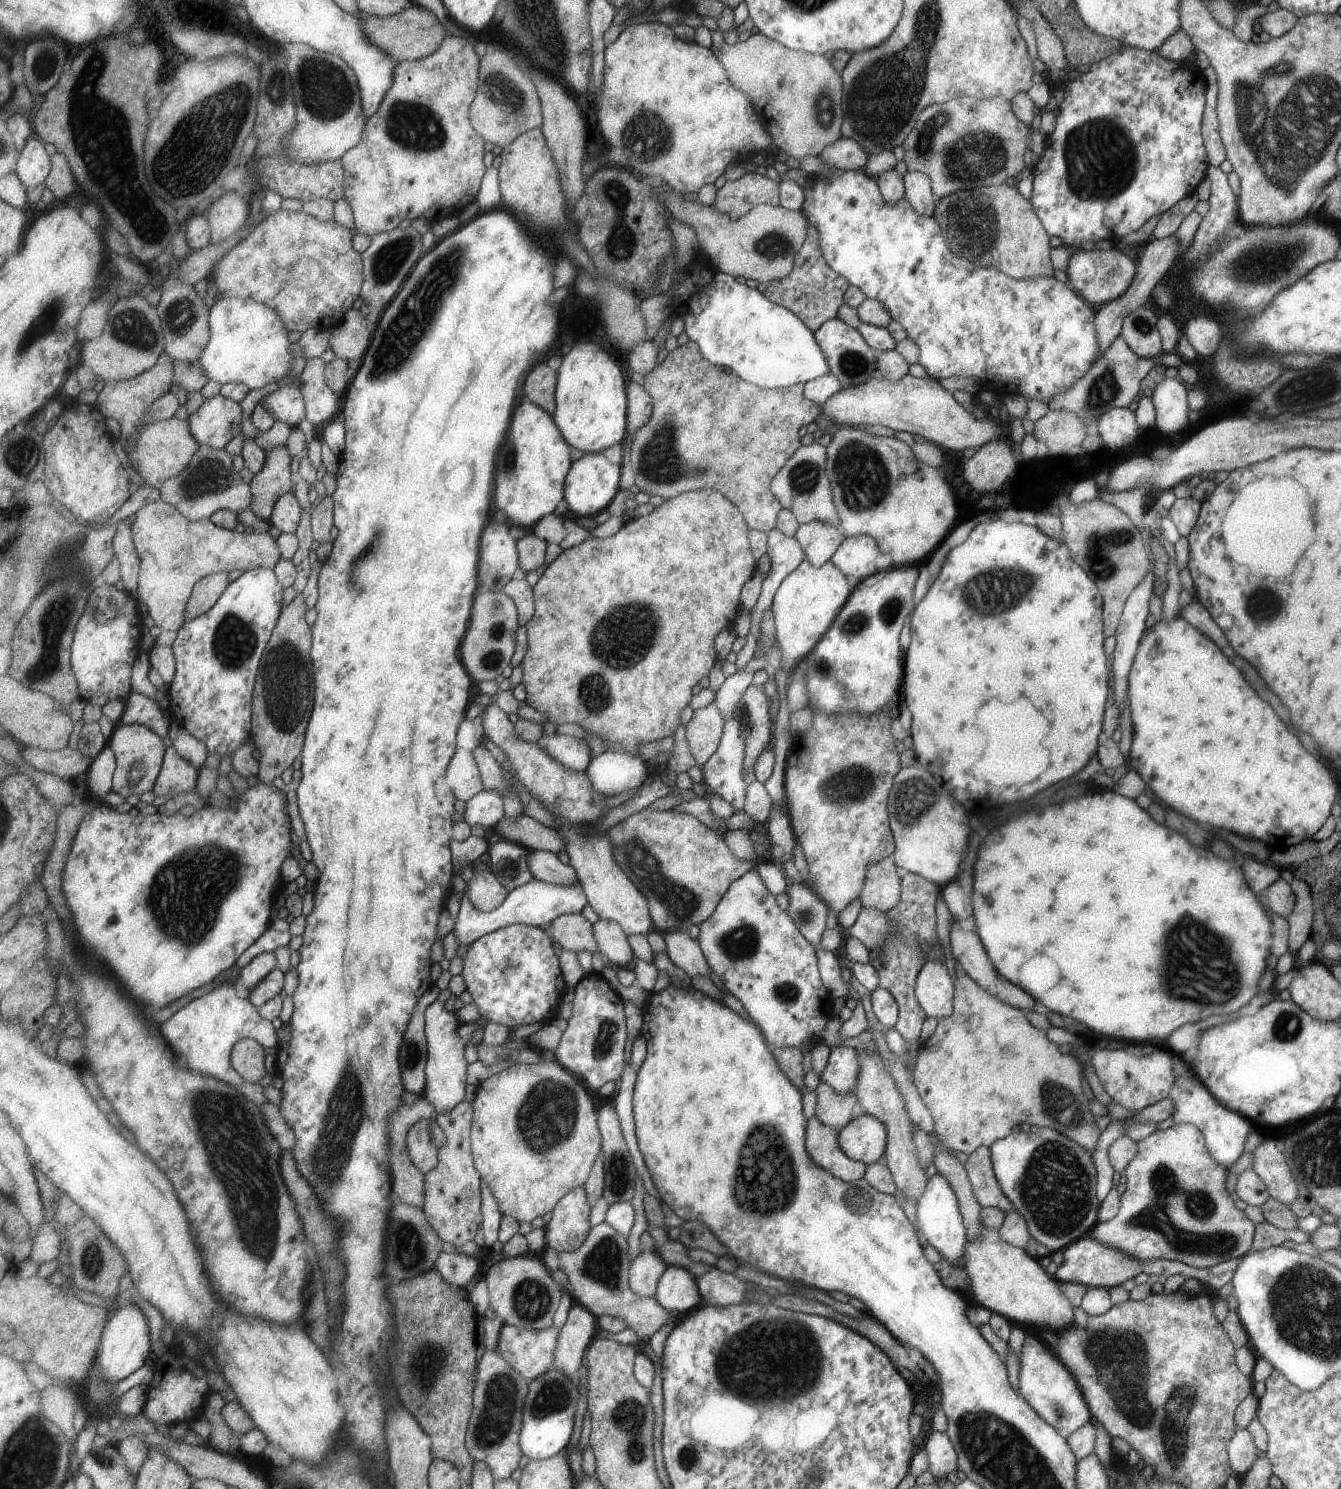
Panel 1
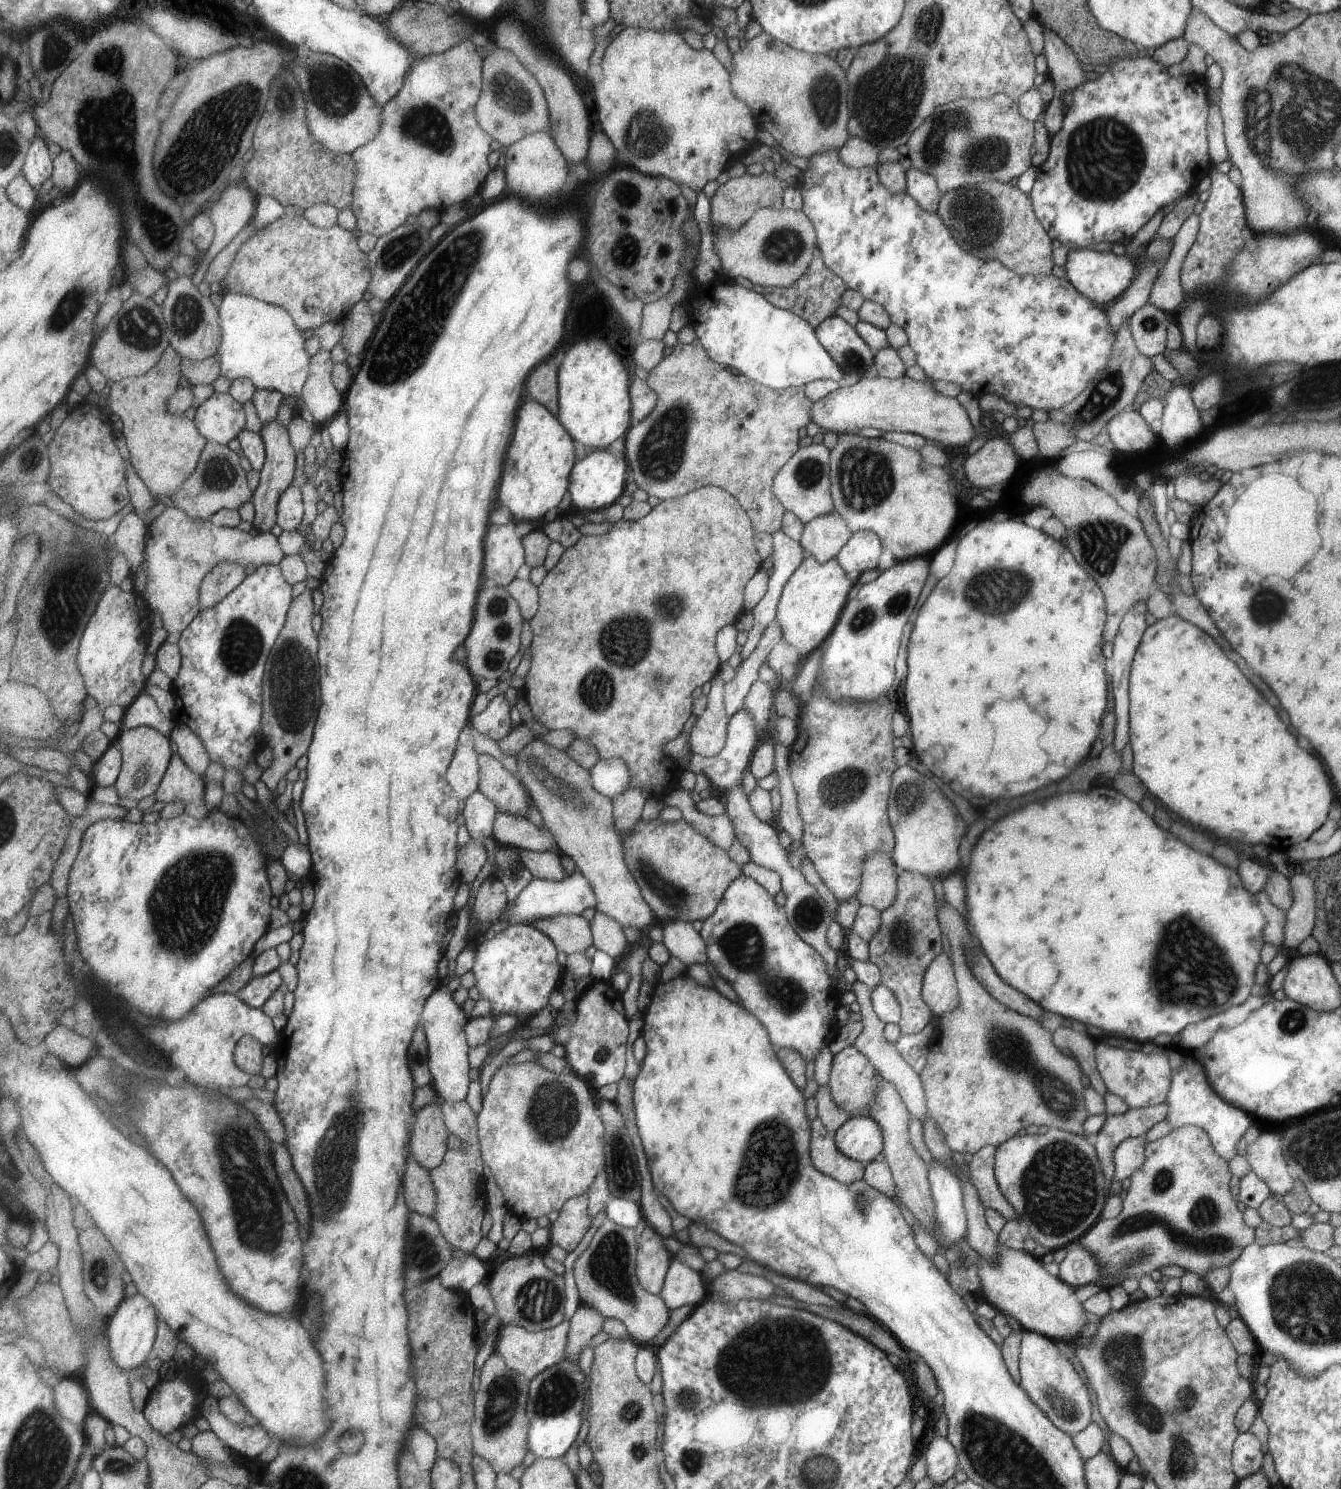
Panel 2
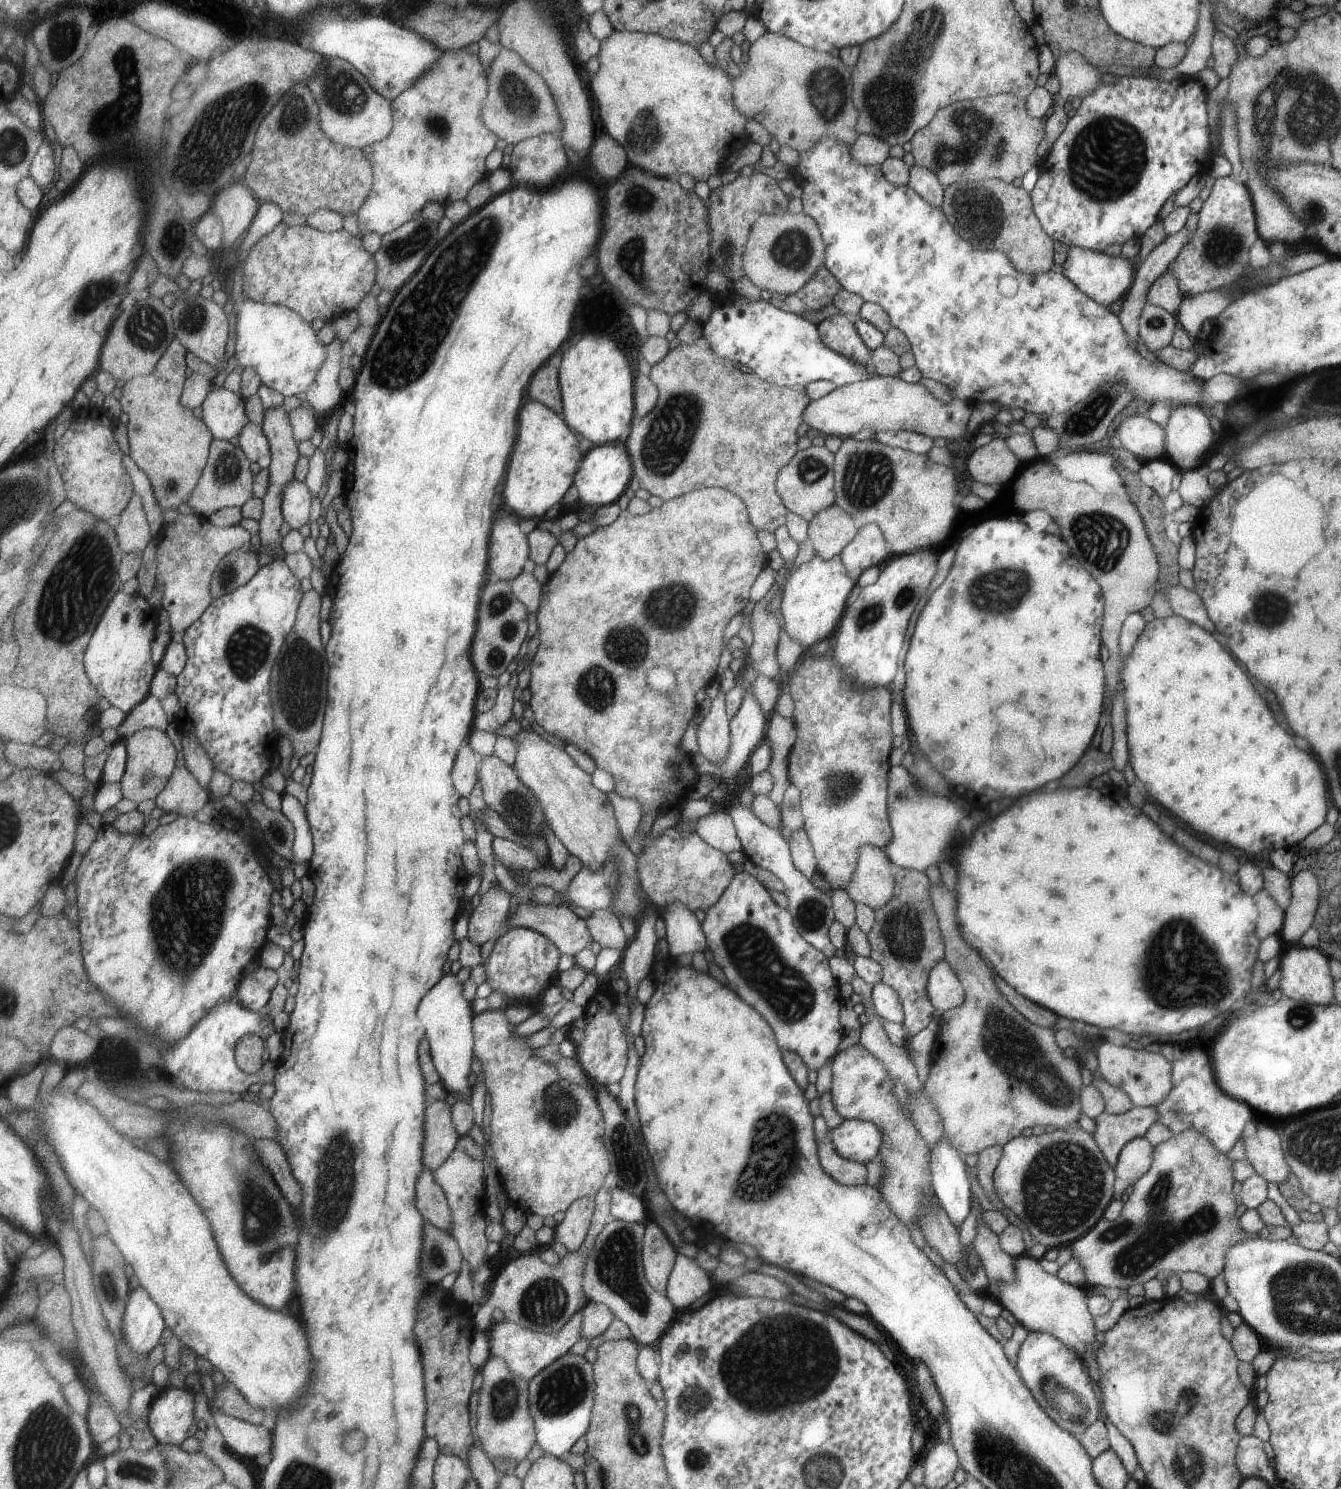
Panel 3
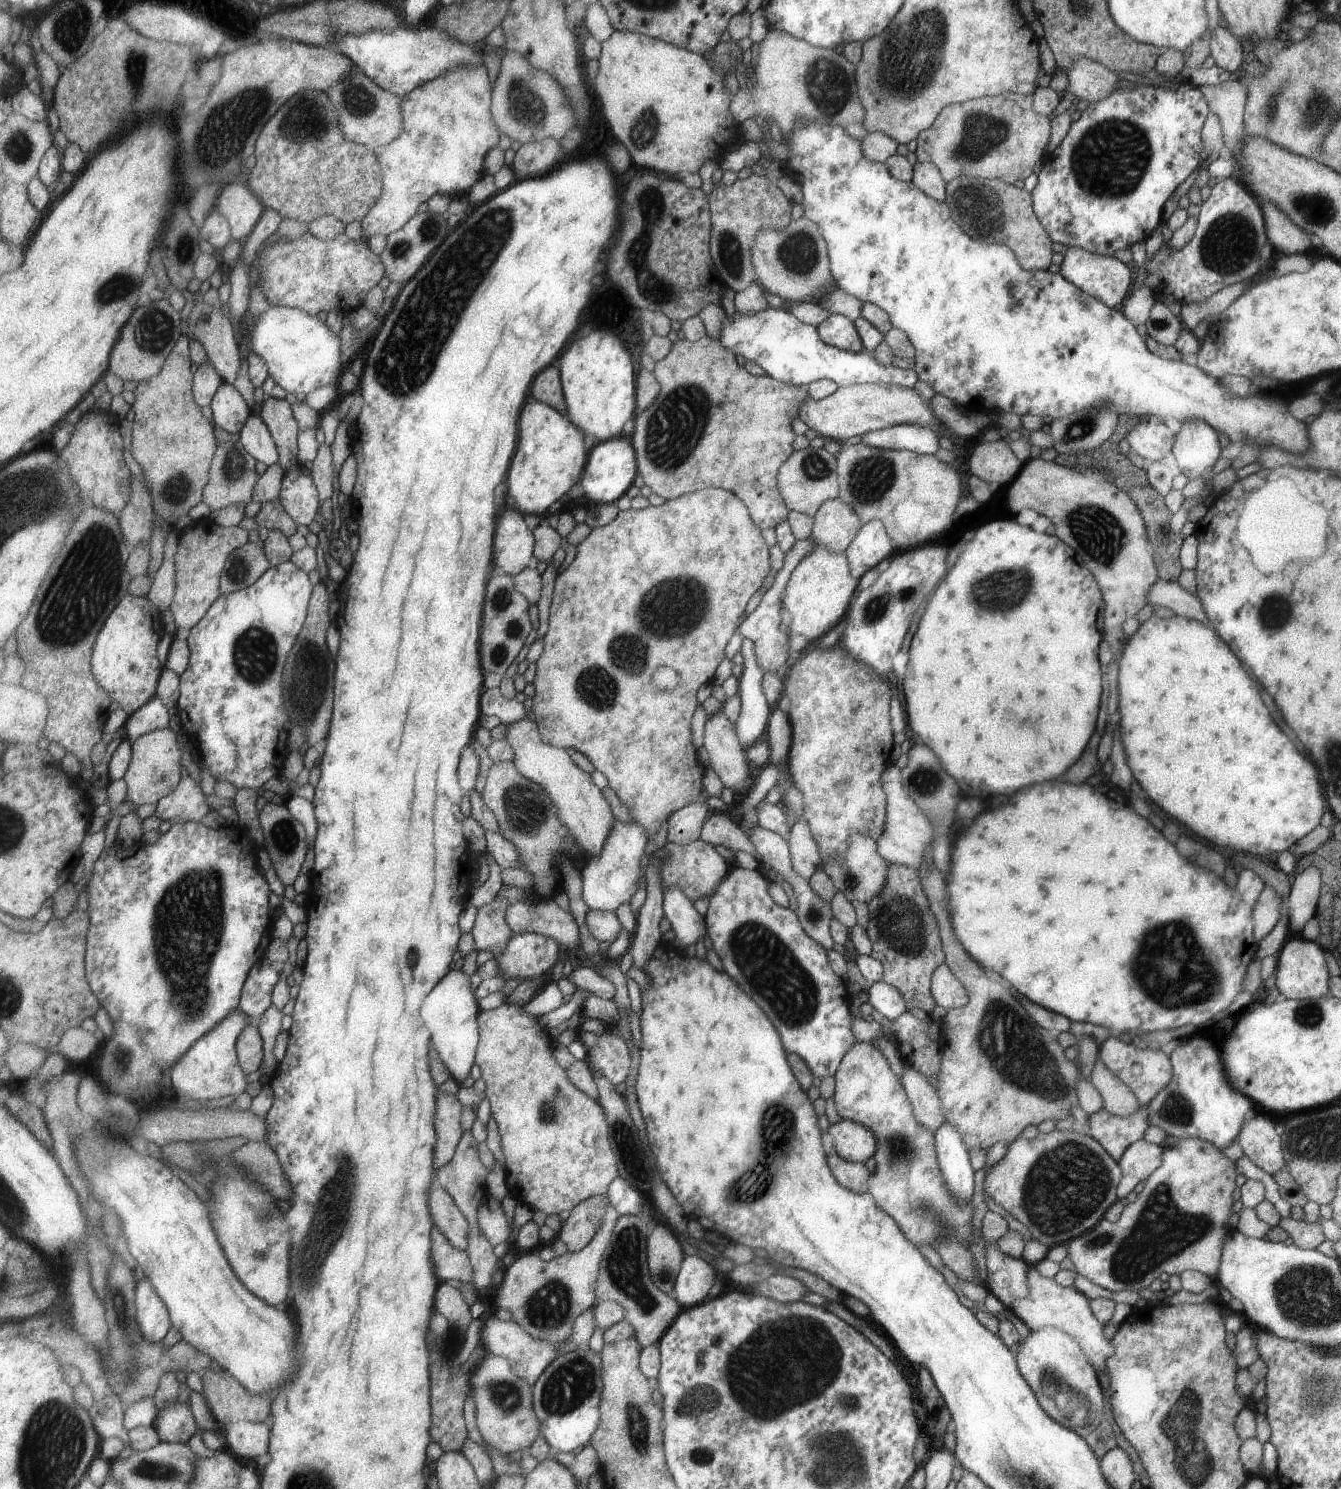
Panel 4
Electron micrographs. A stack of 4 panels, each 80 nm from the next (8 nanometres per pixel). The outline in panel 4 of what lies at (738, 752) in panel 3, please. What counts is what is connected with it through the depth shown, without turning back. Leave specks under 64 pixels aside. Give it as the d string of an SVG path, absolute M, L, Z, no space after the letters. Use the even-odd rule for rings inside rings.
M745 638L741 644L742 672L738 688L742 698L742 711L736 731L742 747L746 748L763 737L768 730L770 706L764 691L766 670L761 666L753 639Z

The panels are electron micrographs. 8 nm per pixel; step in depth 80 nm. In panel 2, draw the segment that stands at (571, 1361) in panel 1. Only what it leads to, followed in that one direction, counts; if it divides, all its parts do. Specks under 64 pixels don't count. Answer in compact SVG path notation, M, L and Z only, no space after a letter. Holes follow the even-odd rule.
M581 1303L571 1318L571 1328L566 1348L567 1359L577 1361L583 1348L592 1346L603 1337L607 1317L591 1305Z

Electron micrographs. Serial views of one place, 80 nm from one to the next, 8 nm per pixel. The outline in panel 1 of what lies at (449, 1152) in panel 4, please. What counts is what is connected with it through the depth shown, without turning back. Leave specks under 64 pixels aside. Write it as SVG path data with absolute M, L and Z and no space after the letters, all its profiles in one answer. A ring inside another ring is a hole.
M419 1120L417 1124L411 1126L408 1131L407 1148L409 1148L409 1156L417 1170L428 1173L433 1167L439 1164L439 1147L433 1146L431 1138L431 1122L434 1120Z

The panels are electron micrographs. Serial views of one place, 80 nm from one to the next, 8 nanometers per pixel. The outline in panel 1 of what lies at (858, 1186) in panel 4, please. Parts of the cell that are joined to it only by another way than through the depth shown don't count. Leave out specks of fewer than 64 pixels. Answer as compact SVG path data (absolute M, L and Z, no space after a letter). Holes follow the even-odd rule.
M814 1115L810 1116L805 1134L808 1155L812 1156L817 1166L831 1172L843 1182L861 1179L866 1166L845 1156L835 1141L835 1133L832 1127L823 1125Z

